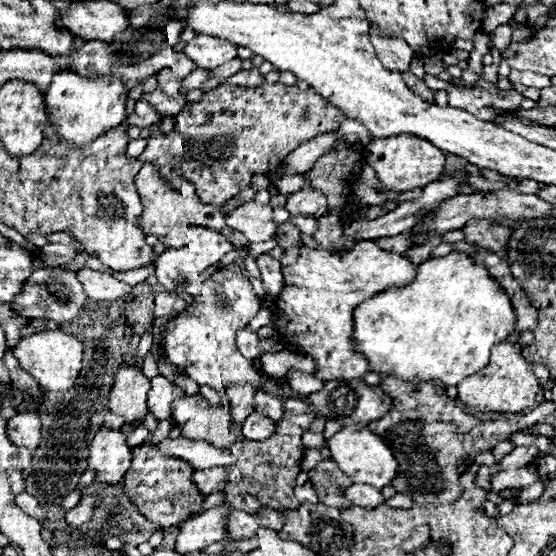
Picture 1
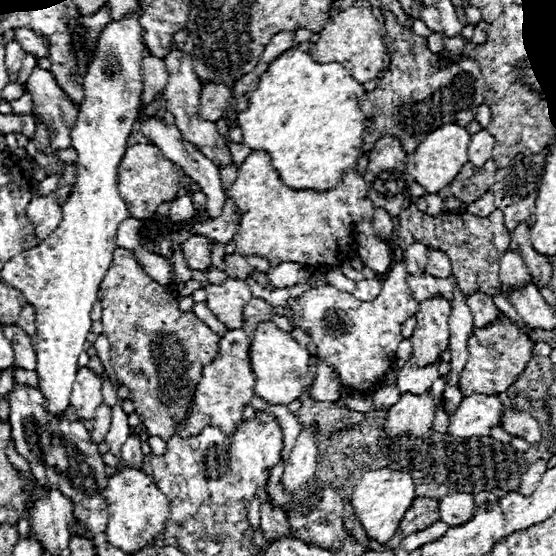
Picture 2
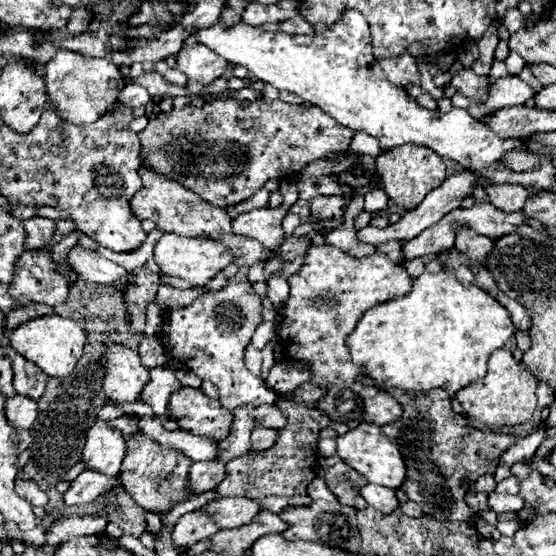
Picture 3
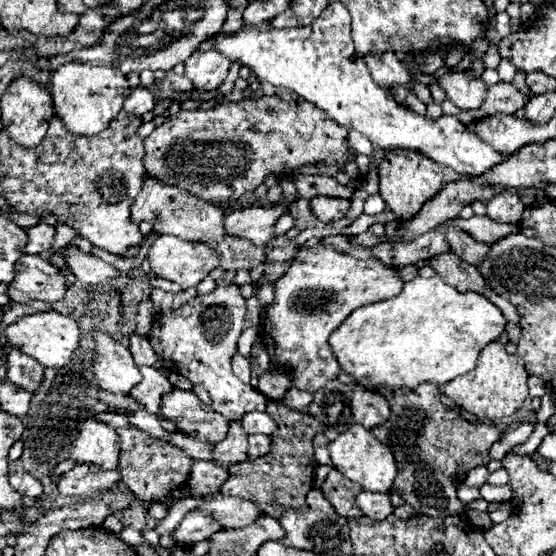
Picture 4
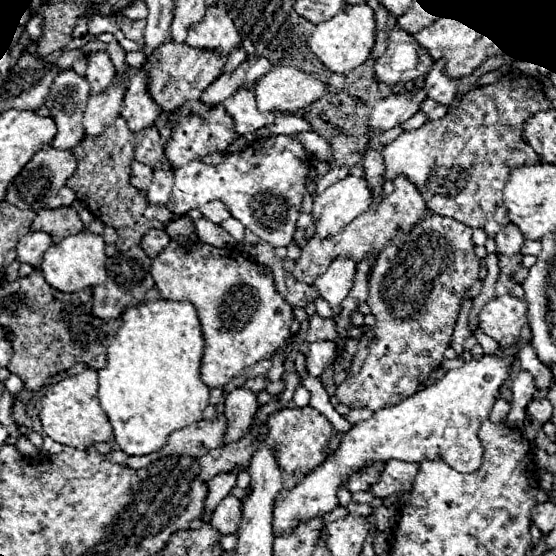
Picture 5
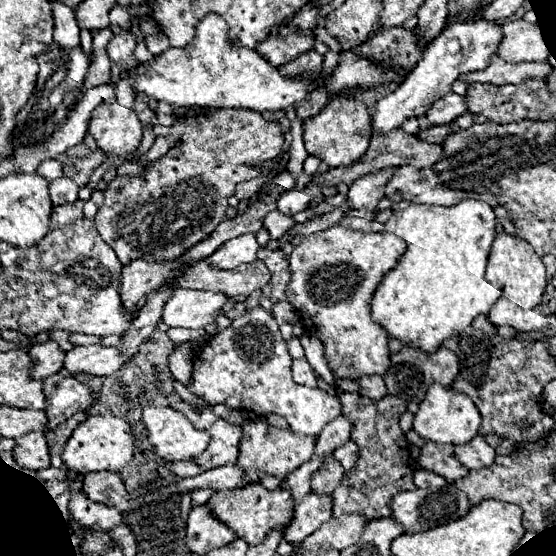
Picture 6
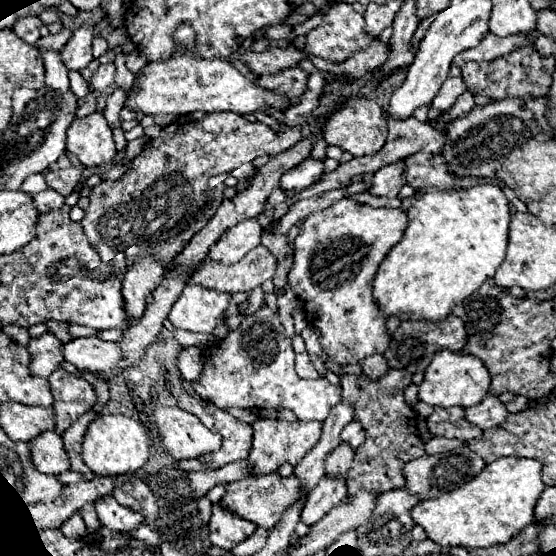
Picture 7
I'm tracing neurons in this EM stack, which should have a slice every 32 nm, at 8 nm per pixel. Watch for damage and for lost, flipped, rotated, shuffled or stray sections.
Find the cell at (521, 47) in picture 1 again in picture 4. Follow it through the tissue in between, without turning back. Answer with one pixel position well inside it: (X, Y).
(545, 47)

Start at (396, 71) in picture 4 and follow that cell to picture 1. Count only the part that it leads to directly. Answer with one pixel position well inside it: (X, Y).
(396, 53)

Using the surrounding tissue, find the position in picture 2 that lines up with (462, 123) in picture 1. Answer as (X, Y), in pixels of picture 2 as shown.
(88, 129)

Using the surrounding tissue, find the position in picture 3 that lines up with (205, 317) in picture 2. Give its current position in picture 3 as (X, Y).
(248, 203)

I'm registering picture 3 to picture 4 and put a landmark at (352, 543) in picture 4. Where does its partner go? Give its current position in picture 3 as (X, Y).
(358, 533)

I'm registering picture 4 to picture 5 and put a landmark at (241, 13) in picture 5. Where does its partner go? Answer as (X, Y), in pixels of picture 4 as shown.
(64, 434)

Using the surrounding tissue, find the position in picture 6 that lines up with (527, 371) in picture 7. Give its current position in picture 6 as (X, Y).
(516, 415)

